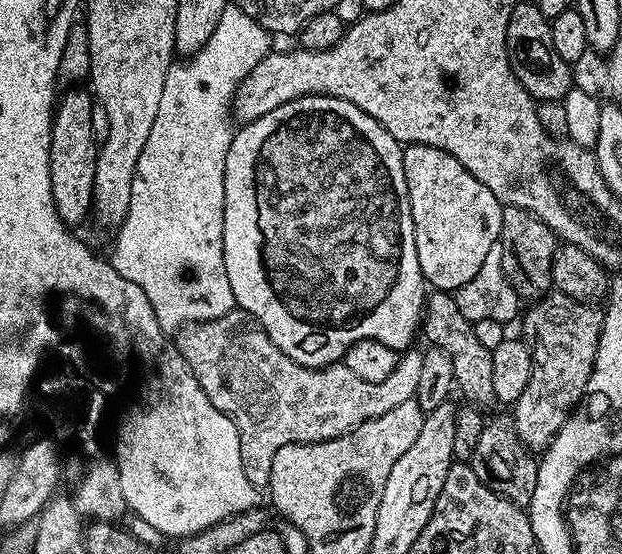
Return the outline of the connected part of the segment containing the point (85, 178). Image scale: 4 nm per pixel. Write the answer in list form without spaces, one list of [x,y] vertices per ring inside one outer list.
[[[73,85],[65,96],[56,100],[51,125],[51,197],[55,197],[55,209],[63,222],[76,225],[90,218],[93,211],[93,186],[95,185],[95,161],[99,142],[92,133],[91,115],[95,100],[84,86]]]

